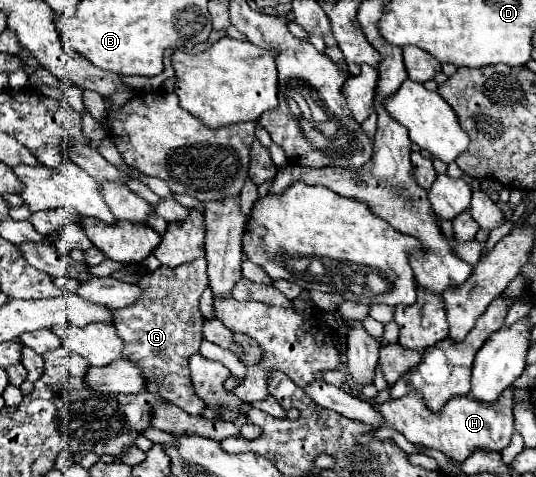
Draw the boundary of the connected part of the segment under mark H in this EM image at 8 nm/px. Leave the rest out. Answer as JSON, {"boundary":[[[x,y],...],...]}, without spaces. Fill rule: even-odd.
{"boundary":[[[505,389],[495,403],[481,403],[475,401],[471,395],[453,397],[445,403],[445,407],[439,413],[427,411],[423,405],[423,399],[419,393],[409,393],[401,399],[389,399],[381,405],[373,405],[383,413],[383,419],[387,421],[389,429],[395,429],[407,437],[411,443],[421,443],[433,449],[439,449],[449,459],[465,461],[469,453],[483,449],[483,451],[503,451],[515,429],[513,429],[513,391]]]}

